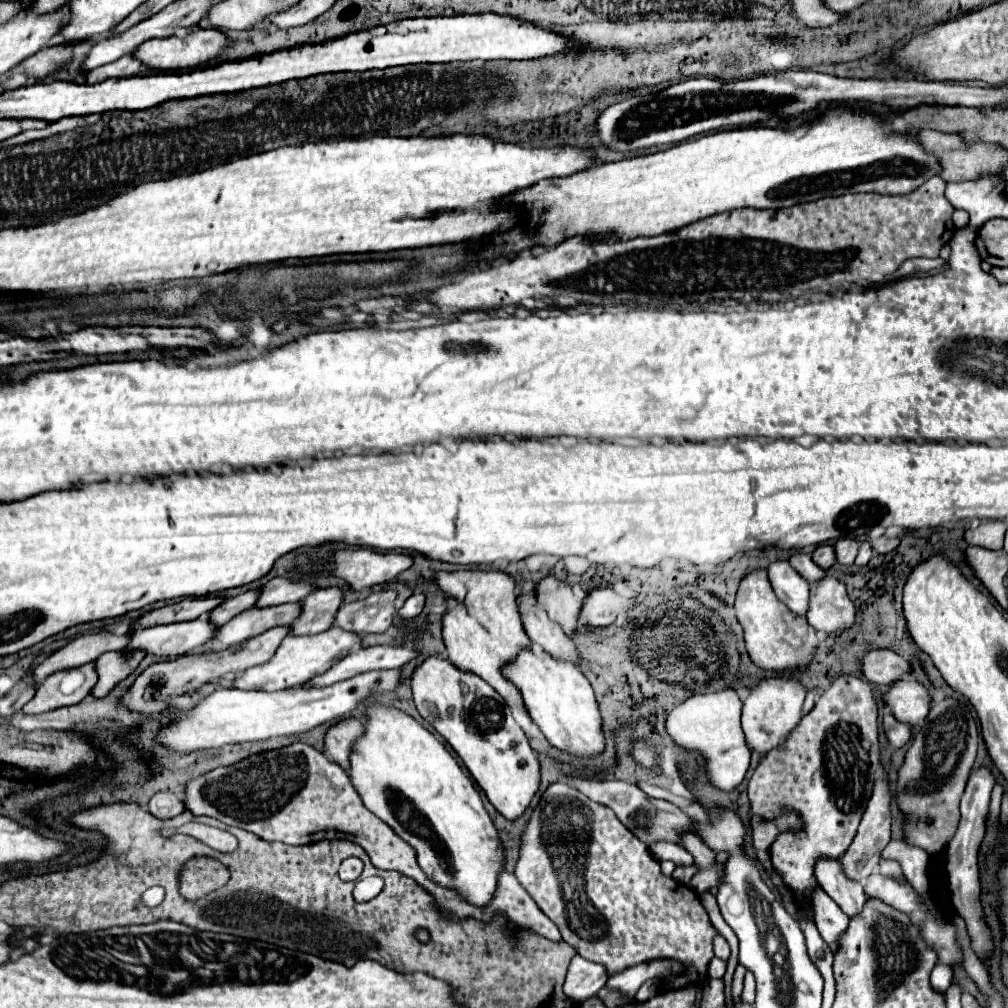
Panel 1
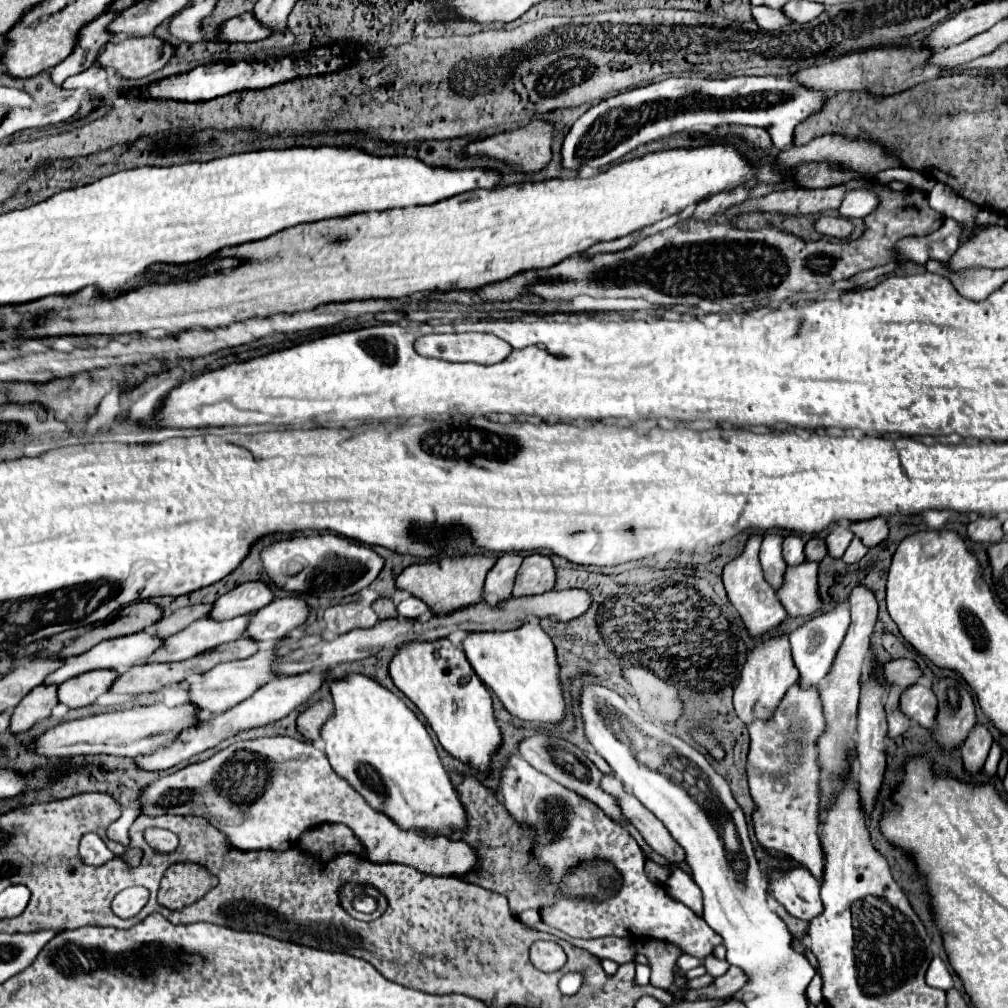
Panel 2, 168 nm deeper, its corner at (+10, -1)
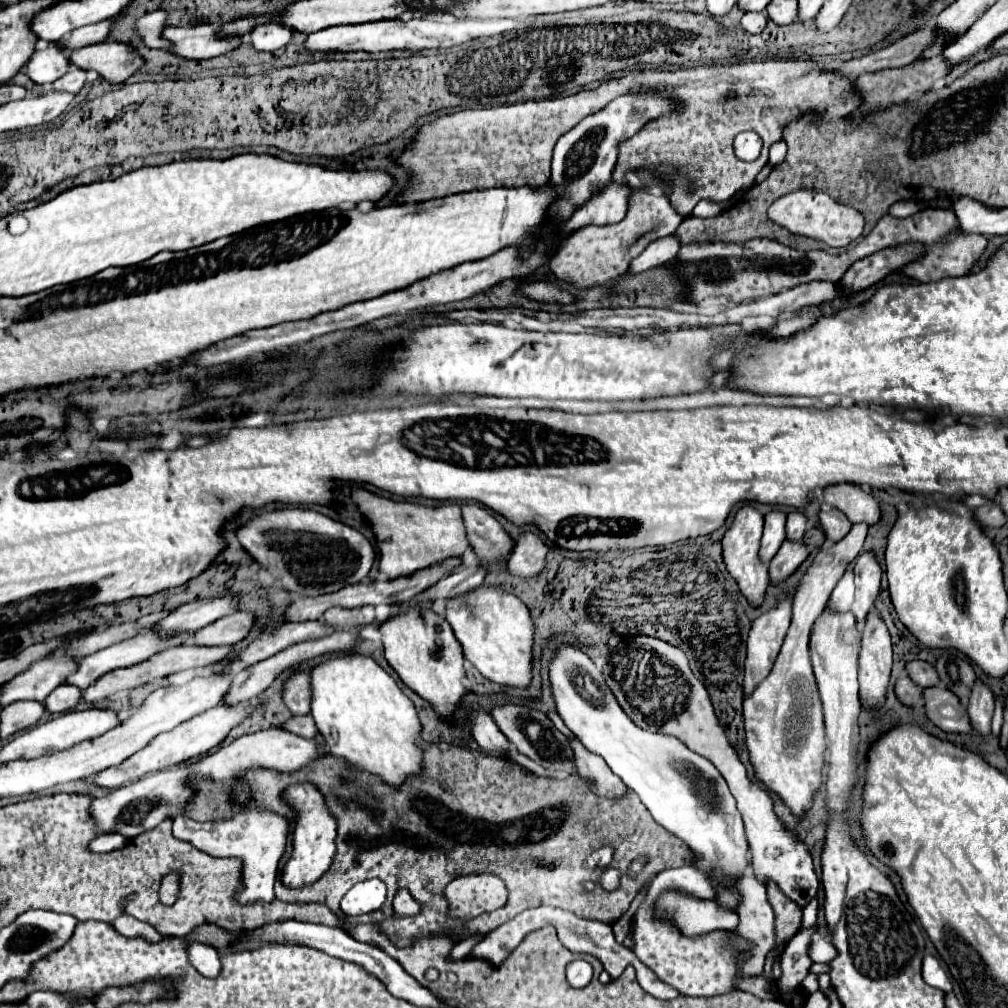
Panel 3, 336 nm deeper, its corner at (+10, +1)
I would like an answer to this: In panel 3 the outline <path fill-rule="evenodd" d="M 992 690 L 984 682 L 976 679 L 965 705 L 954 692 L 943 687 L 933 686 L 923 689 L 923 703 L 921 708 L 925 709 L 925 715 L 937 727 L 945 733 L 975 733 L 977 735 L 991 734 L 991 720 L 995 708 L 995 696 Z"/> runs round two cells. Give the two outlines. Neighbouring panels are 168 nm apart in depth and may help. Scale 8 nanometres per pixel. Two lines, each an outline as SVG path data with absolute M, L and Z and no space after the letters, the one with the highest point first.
M976 679L966 705L973 731L977 735L991 734L991 720L995 708L995 696L984 682Z
M943 685L923 689L921 708L935 727L945 733L974 733L966 705Z

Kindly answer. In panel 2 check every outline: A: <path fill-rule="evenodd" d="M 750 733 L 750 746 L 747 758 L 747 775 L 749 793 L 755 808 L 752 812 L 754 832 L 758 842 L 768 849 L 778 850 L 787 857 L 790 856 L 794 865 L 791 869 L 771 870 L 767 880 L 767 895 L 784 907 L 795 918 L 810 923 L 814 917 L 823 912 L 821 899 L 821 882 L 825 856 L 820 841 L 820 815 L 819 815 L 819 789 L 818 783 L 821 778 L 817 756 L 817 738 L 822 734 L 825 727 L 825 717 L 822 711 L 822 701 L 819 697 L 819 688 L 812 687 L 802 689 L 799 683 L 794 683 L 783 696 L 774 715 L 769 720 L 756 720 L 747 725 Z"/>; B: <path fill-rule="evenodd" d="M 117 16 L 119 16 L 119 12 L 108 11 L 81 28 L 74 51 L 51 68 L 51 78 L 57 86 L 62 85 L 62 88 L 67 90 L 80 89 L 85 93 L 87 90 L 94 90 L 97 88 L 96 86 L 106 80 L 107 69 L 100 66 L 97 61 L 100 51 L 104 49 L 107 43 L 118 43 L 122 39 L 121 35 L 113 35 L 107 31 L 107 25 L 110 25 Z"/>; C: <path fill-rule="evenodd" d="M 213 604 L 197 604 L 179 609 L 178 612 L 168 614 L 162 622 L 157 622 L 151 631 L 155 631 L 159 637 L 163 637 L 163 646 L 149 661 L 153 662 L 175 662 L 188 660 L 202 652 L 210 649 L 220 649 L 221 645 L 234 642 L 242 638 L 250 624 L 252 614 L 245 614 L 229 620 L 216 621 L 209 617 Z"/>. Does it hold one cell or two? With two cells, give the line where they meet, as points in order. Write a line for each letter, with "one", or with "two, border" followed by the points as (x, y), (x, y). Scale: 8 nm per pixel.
A: two, border (795, 865), (804, 866), (820, 882)
B: two, border (96, 63), (92, 63), (82, 71), (70, 75), (60, 84)
C: two, border (208, 617), (197, 619), (164, 638)

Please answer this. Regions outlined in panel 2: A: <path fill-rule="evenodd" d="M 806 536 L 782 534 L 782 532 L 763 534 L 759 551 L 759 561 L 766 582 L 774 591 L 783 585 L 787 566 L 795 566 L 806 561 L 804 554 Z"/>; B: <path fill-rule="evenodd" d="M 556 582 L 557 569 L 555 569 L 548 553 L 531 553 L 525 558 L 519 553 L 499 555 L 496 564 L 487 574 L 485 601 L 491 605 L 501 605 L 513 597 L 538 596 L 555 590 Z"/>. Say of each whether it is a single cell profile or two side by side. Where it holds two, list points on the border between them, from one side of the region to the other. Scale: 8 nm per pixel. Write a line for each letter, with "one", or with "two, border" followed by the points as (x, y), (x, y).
A: two, border (784, 534), (781, 555), (787, 565)
B: two, border (523, 558), (514, 580), (513, 596)

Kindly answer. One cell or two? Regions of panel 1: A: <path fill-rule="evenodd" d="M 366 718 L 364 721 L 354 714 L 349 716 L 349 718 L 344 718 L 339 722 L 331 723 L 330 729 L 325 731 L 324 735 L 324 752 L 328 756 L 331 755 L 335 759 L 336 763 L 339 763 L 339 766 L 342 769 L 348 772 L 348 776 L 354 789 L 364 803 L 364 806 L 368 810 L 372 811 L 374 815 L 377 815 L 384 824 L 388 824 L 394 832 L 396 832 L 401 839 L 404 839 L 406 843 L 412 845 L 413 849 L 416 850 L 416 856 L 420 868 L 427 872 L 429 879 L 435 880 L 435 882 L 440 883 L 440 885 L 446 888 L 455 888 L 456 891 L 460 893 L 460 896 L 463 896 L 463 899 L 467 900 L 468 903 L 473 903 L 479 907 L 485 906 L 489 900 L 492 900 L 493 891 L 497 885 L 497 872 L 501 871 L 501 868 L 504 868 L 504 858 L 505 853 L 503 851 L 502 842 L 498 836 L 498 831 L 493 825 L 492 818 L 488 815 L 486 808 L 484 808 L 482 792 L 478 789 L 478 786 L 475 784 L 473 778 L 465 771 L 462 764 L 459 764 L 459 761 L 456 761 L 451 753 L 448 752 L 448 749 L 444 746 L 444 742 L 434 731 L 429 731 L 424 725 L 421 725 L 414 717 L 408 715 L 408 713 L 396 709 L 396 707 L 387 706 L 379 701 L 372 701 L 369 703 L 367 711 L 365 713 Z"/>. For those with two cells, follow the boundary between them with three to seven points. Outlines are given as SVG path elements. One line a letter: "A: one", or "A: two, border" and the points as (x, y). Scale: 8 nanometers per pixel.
A: two, border (364, 721), (362, 723), (363, 731), (352, 743), (348, 756), (347, 771)

